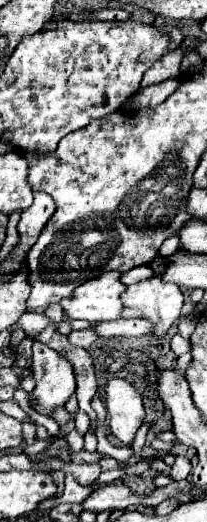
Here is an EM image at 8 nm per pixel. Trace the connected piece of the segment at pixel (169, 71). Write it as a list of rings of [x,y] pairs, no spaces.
[[[179,49],[167,53],[151,69],[147,69],[147,73],[141,81],[141,87],[147,87],[147,85],[159,83],[159,81],[167,81],[167,77],[179,77],[181,75],[181,59],[183,59],[183,53]]]

